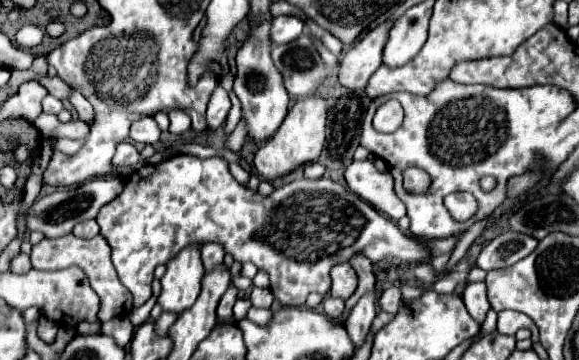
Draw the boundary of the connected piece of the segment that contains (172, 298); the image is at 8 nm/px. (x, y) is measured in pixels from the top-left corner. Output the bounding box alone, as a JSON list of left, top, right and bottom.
[158,245,204,313]

